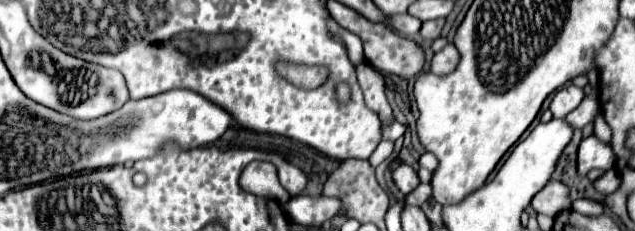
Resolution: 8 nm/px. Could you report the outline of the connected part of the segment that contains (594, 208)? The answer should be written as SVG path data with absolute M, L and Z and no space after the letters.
M577 199L577 201L573 201L573 209L583 215L601 215L603 203L593 201L593 199Z

